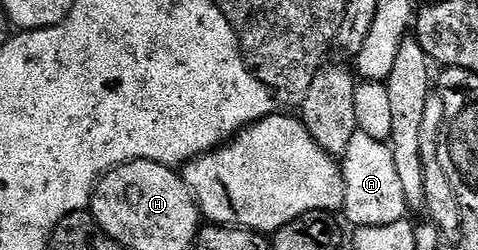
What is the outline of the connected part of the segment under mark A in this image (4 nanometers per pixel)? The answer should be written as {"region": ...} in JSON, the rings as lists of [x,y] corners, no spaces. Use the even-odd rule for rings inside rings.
{"region":[[[359,129],[352,135],[343,151],[345,157],[341,159],[341,168],[346,189],[344,214],[347,213],[351,219],[358,219],[356,222],[360,226],[383,226],[406,218],[409,198],[395,163],[392,144],[373,138]]]}

